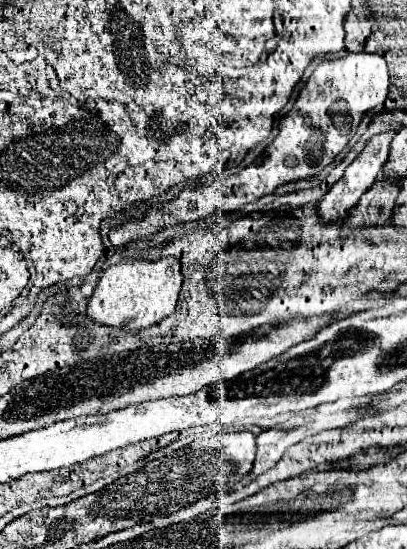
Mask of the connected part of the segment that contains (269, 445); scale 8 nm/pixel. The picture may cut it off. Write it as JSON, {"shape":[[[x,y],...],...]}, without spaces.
{"shape":[[[271,428],[271,430],[261,432],[257,436],[257,456],[255,456],[253,468],[245,476],[245,480],[253,482],[257,476],[261,476],[269,468],[273,468],[289,446],[301,442],[307,436],[311,436],[311,432],[303,430],[303,428],[289,428],[289,430]]]}

